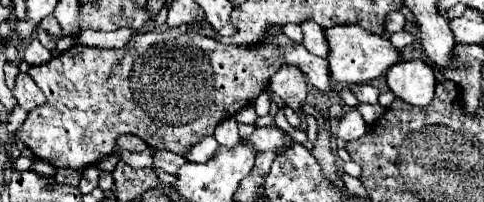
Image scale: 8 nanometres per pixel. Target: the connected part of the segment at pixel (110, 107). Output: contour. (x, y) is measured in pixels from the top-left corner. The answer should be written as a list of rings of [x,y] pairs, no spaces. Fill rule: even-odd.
[[[162,24],[152,32],[132,36],[122,54],[118,54],[118,50],[74,44],[50,62],[30,66],[28,76],[42,88],[48,100],[44,106],[36,106],[28,112],[28,118],[16,138],[22,140],[36,158],[56,168],[74,170],[84,170],[96,160],[112,154],[116,138],[122,134],[134,134],[150,148],[184,156],[190,146],[198,144],[204,136],[212,136],[214,128],[222,120],[234,116],[246,104],[252,104],[260,96],[262,86],[266,86],[270,76],[282,66],[282,54],[270,42],[246,48],[226,46],[190,30],[170,28],[168,24]]]

